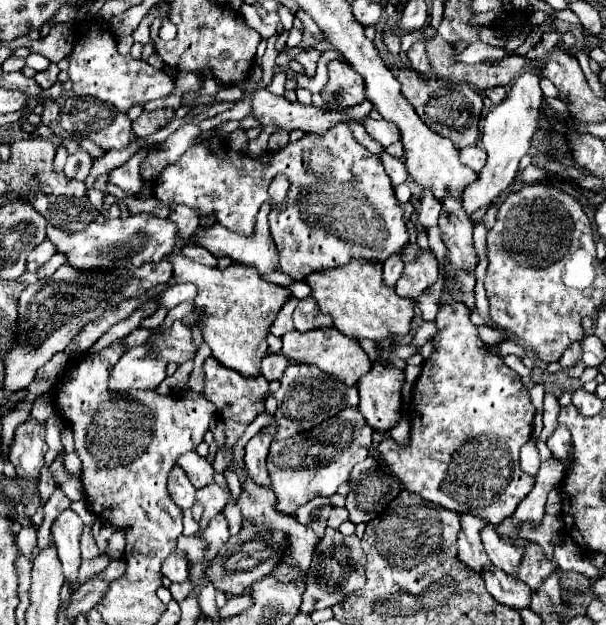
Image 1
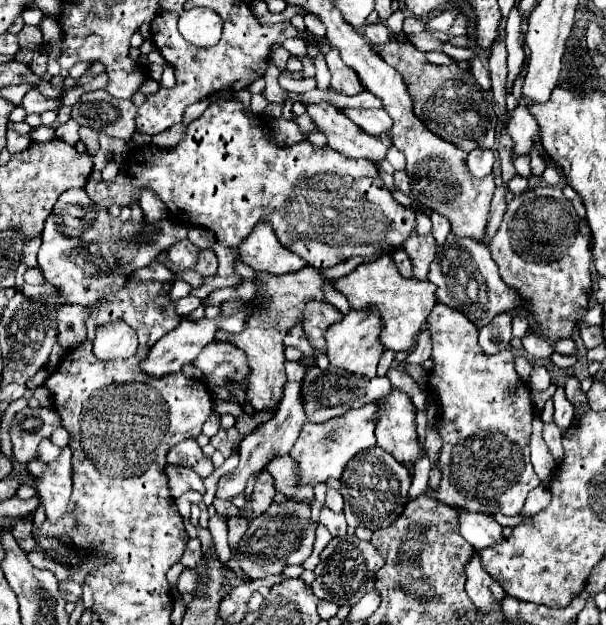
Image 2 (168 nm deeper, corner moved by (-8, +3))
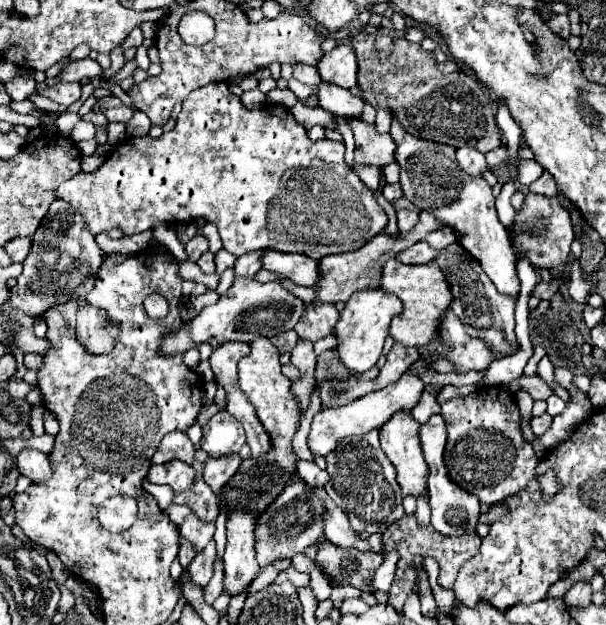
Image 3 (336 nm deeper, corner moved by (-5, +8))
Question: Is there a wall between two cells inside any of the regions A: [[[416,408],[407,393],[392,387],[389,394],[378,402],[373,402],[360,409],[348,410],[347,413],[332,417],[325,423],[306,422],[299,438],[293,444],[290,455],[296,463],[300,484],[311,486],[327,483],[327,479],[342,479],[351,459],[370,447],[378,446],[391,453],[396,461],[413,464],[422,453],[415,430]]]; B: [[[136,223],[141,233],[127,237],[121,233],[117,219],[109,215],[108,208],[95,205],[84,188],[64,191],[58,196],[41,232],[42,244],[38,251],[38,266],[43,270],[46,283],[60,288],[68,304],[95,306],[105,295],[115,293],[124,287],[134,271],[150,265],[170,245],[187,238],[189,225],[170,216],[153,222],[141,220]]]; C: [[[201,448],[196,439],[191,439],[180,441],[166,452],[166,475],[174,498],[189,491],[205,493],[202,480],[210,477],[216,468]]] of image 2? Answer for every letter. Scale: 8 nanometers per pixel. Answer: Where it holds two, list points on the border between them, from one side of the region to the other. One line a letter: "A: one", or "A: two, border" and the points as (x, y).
A: two, border (376, 402), (377, 408), (373, 420), (376, 445)
B: one
C: two, border (166, 464), (187, 466), (202, 479)

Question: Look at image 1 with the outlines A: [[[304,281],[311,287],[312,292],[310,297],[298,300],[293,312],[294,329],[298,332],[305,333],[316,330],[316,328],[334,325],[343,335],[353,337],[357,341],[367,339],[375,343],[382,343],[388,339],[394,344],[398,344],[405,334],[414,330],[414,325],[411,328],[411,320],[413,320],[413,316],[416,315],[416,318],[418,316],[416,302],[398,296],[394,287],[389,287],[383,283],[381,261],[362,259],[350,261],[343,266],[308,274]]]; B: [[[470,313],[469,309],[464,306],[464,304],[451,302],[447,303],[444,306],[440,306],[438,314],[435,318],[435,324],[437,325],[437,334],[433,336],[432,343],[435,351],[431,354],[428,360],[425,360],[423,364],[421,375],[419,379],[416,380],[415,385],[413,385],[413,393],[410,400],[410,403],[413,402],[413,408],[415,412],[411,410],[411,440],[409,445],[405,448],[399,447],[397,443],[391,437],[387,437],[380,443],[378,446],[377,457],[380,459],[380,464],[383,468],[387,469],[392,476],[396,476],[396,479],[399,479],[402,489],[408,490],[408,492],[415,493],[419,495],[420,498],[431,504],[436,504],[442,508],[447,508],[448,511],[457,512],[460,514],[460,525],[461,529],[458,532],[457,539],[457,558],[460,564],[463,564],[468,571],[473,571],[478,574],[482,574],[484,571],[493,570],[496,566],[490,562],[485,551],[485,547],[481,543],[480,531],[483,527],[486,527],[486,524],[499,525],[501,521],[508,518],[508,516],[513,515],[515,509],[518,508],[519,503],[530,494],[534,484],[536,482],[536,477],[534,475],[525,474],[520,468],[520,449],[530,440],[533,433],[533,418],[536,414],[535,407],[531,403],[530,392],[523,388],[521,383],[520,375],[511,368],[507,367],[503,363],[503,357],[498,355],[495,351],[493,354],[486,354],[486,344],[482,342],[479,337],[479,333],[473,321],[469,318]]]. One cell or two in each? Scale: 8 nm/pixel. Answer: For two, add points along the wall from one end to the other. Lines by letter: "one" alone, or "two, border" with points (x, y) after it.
A: two, border (311, 295), (316, 305), (331, 317), (331, 321), (334, 324)
B: two, border (460, 515), (464, 512), (470, 512), (488, 523)

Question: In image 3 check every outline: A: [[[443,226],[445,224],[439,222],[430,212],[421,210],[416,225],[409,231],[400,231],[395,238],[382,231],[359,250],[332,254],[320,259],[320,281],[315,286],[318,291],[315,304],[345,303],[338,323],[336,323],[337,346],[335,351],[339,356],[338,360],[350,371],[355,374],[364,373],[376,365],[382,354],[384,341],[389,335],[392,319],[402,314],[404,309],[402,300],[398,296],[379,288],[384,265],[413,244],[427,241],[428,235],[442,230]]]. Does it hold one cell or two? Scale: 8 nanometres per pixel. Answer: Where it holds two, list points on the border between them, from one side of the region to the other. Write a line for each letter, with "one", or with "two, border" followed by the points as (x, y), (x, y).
A: two, border (378, 288), (365, 287), (355, 291), (344, 302)

